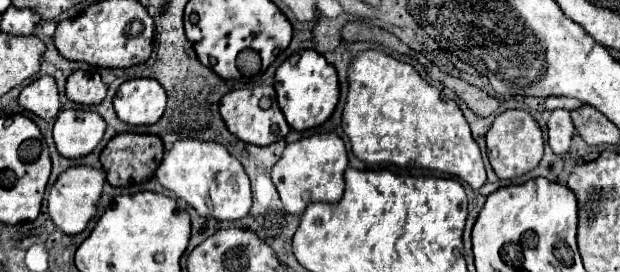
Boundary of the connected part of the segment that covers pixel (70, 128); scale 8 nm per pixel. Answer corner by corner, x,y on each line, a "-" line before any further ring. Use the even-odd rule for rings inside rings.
64,110
54,122
54,142
60,156
76,160
96,150
106,130
100,114
90,110

